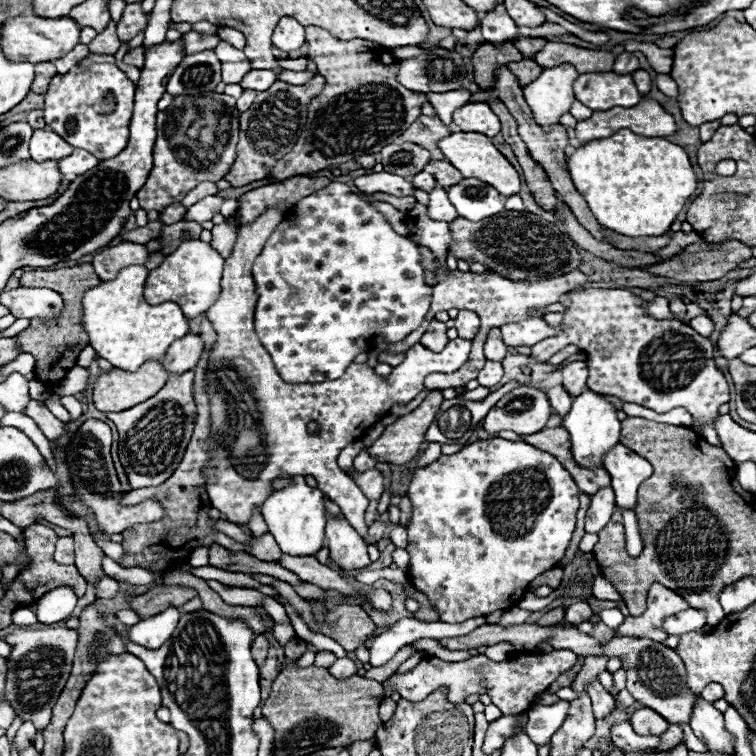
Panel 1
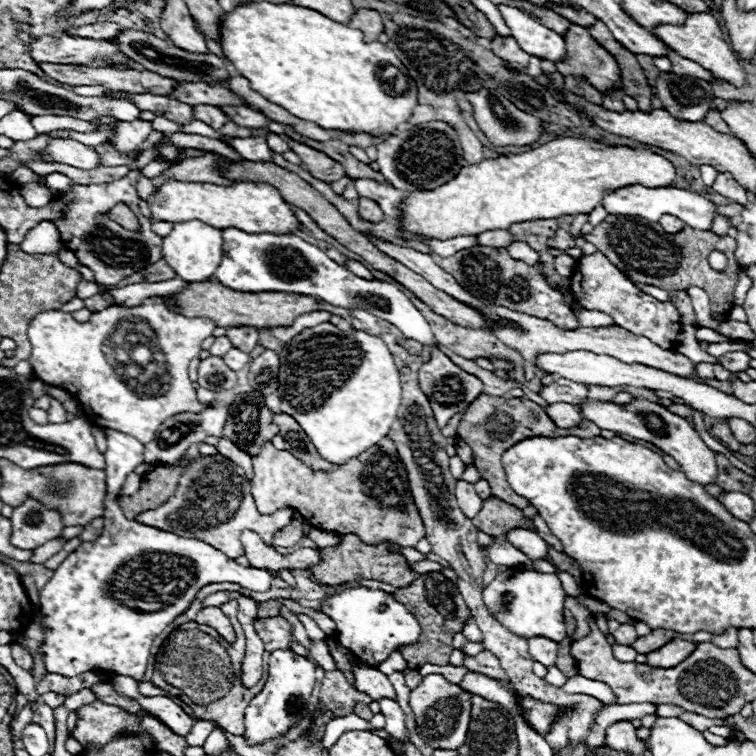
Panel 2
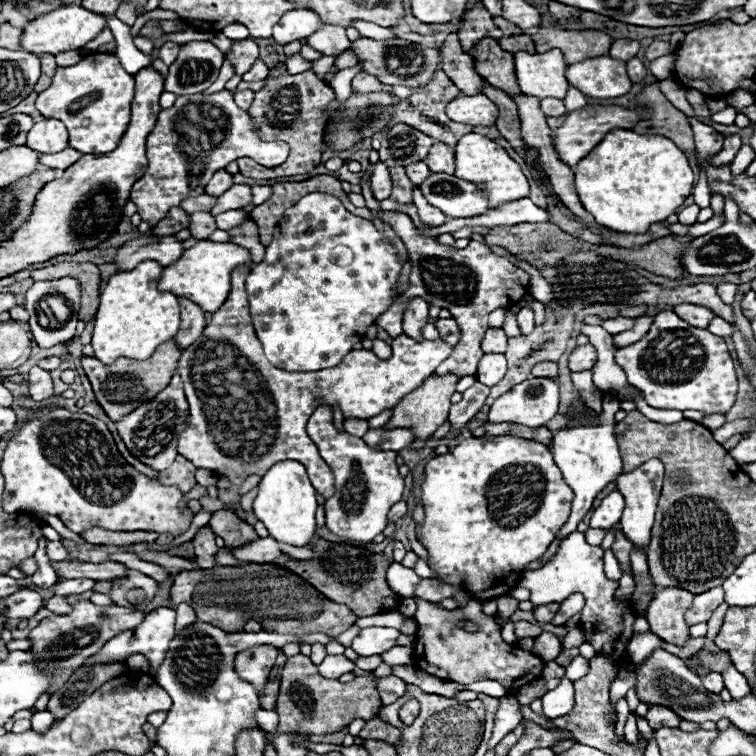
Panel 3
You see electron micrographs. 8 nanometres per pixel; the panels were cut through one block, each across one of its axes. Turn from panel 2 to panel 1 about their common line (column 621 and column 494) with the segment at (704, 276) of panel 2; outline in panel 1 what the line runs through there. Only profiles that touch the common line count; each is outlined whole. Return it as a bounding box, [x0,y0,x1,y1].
[450,210,582,280]

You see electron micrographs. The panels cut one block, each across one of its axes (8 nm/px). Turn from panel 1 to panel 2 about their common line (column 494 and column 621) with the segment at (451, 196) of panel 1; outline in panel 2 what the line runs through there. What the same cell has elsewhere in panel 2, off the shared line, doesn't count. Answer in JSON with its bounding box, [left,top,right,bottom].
[602,186,724,232]

